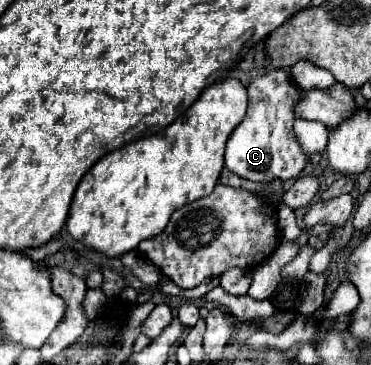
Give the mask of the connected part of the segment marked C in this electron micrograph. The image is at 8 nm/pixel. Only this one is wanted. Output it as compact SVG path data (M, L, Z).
M275 68L265 76L255 78L247 86L249 108L241 124L233 130L227 140L225 166L241 178L251 182L271 180L295 180L307 166L307 156L301 150L293 130L293 108L299 100L299 90L283 68Z

